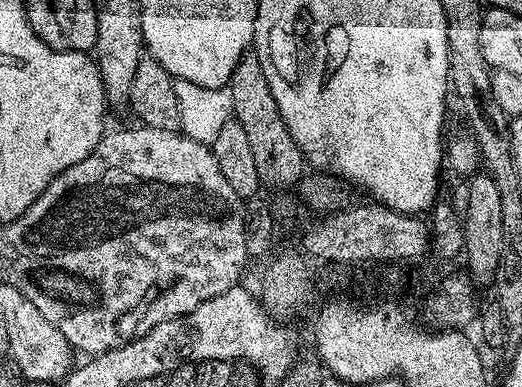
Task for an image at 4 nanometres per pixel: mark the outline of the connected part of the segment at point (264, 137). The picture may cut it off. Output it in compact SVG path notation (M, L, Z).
M247 51L236 63L236 71L232 71L232 79L228 88L232 91L232 107L234 108L233 120L244 127L245 133L248 134L248 144L252 146L252 155L256 158L256 171L258 180L263 186L275 185L276 188L282 189L285 185L297 186L304 176L304 158L300 147L288 135L288 127L280 115L280 107L276 107L276 99L272 99L272 87L268 87L268 78L264 75L264 67L260 67L258 54L253 51Z

